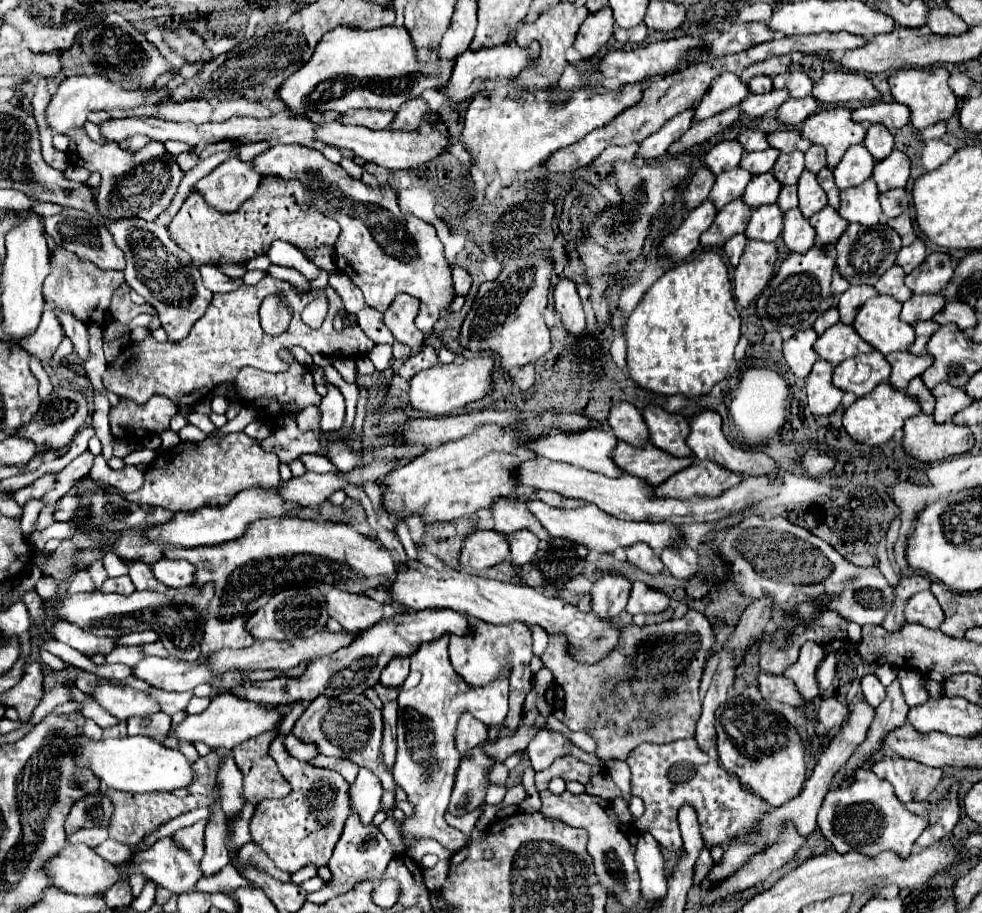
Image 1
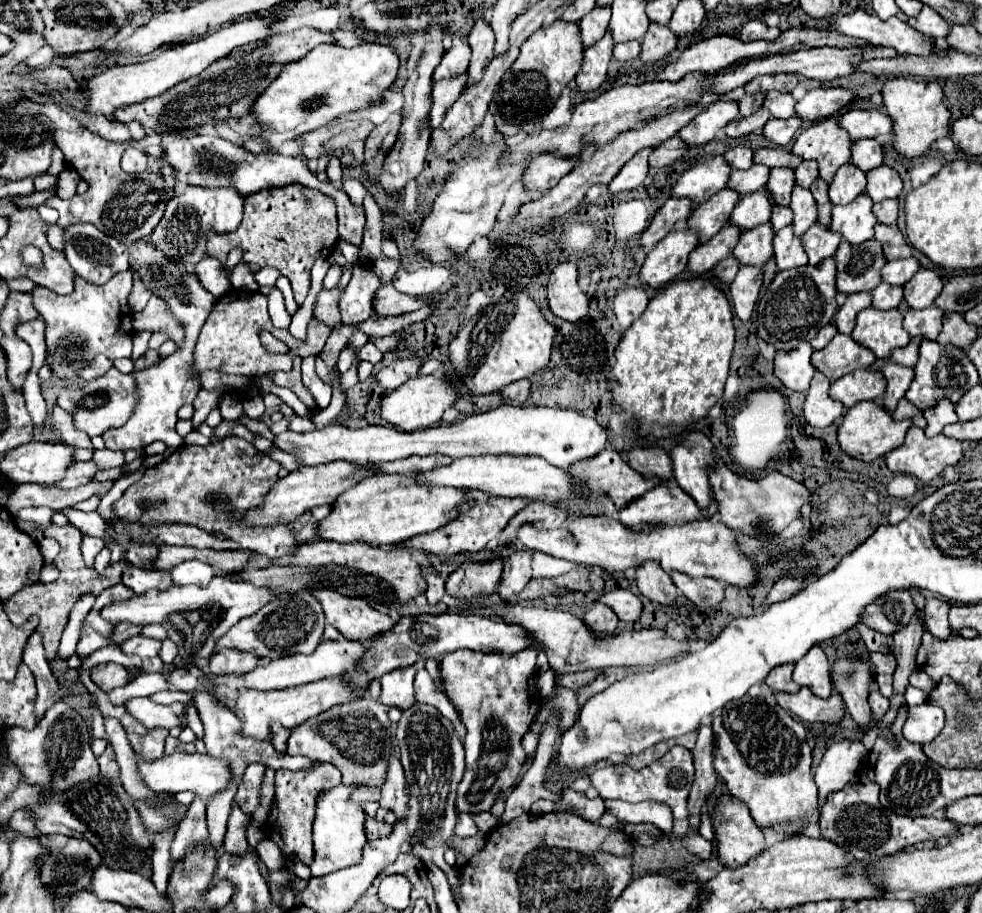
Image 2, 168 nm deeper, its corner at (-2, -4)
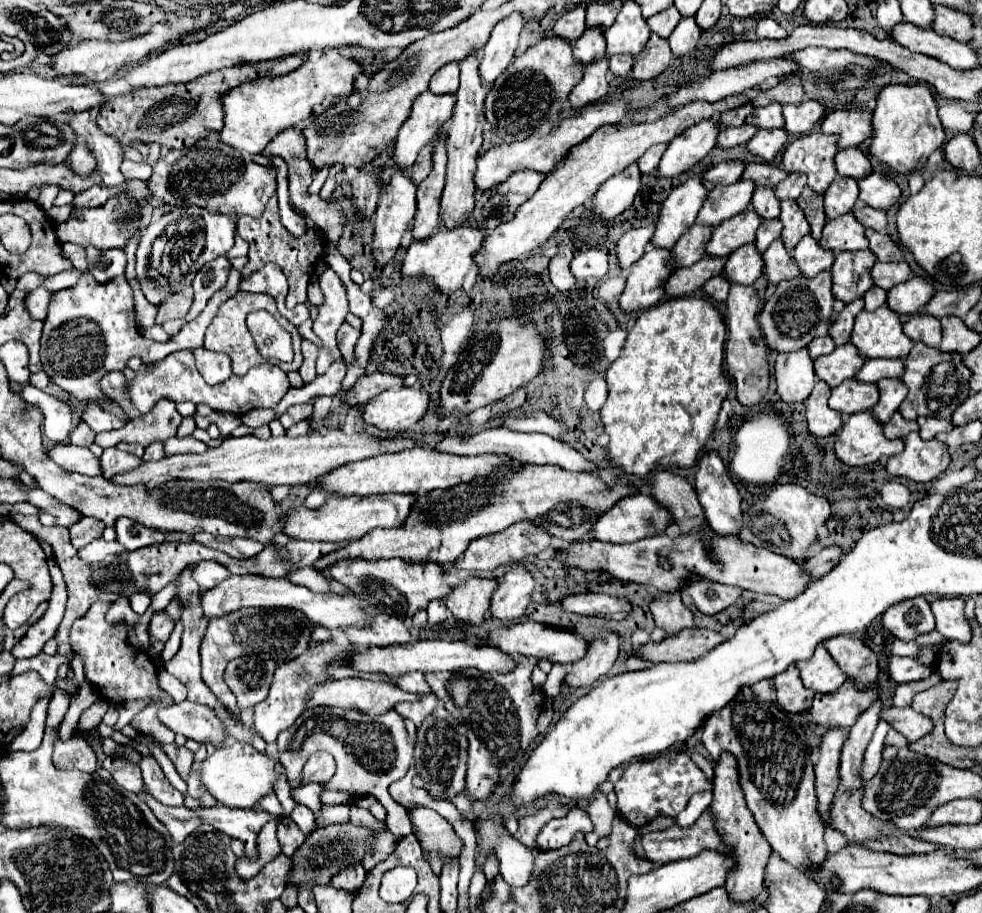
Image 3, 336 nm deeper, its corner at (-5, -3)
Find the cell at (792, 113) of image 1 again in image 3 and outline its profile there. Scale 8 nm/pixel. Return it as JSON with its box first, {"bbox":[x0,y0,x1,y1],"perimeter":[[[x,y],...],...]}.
{"bbox":[747,128,787,162],"perimeter":[[[775,128],[775,130],[757,130],[757,134],[747,142],[747,148],[751,154],[763,158],[765,162],[771,162],[775,154],[787,144],[787,130]]]}

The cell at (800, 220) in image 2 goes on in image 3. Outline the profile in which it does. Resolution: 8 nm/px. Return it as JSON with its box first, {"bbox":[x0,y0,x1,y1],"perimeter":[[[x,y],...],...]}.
{"bbox":[779,200,811,250],"perimeter":[[[787,200],[781,202],[781,216],[779,220],[783,222],[783,242],[787,250],[793,250],[795,244],[811,232],[811,226],[807,226],[807,218],[803,218],[803,212],[799,210],[797,200]]]}

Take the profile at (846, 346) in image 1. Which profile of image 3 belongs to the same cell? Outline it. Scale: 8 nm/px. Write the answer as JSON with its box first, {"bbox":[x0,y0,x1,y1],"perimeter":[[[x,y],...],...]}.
{"bbox":[815,342,865,388],"perimeter":[[[851,342],[837,346],[831,354],[819,356],[815,360],[815,374],[827,382],[831,388],[835,388],[837,384],[841,384],[847,378],[855,378],[855,374],[859,372],[859,368],[865,364],[863,356],[859,354],[859,350],[855,350],[855,346],[851,346]]]}

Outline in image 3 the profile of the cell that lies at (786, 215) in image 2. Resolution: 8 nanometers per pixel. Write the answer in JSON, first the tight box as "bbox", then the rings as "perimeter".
{"bbox":[755,218,783,252],"perimeter":[[[773,218],[771,222],[761,222],[759,230],[757,230],[757,236],[755,236],[755,244],[757,244],[757,250],[763,252],[775,238],[779,238],[783,226],[779,224],[777,218]]]}

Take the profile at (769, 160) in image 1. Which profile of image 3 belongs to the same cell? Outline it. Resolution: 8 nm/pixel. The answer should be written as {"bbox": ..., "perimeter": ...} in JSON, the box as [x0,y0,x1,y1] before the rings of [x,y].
{"bbox":[697,180,755,226],"perimeter":[[[739,180],[731,186],[715,186],[703,208],[699,210],[697,222],[719,226],[725,218],[731,218],[743,212],[751,204],[751,194],[755,192],[755,184],[751,180]]]}

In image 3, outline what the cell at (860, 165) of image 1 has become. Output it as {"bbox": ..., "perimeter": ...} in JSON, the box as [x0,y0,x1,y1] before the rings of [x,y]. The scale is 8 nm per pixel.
{"bbox":[825,176,859,218],"perimeter":[[[837,176],[825,192],[825,214],[827,218],[837,218],[849,212],[859,198],[859,186],[853,178]]]}

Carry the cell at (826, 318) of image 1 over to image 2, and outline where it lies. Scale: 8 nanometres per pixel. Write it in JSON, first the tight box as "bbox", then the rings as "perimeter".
{"bbox":[810,325,838,349],"perimeter":[[[828,325],[828,327],[822,327],[820,331],[818,331],[818,335],[810,341],[810,345],[814,347],[814,349],[824,349],[830,341],[832,341],[832,337],[836,335],[838,331],[836,331],[836,327],[834,325]]]}

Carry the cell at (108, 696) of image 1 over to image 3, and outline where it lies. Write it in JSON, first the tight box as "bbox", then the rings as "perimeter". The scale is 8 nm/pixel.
{"bbox":[157,700,225,746],"perimeter":[[[185,700],[173,706],[161,708],[157,716],[175,734],[183,734],[199,742],[211,740],[215,746],[221,746],[225,740],[223,724],[219,722],[217,714],[207,706]]]}

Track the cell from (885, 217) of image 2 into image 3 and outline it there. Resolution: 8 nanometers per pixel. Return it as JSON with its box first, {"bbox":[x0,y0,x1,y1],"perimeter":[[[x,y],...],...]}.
{"bbox":[855,206,887,232],"perimeter":[[[857,206],[855,208],[855,216],[867,228],[873,228],[877,232],[885,232],[887,230],[887,212],[885,210],[875,210],[871,206]]]}

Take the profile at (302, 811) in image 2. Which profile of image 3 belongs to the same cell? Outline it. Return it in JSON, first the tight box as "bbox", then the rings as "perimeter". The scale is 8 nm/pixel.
{"bbox":[301,752,335,786],"perimeter":[[[315,752],[307,764],[303,766],[303,778],[301,778],[301,786],[313,782],[313,780],[321,780],[321,782],[329,782],[335,774],[335,760],[331,758],[331,754],[327,752]]]}

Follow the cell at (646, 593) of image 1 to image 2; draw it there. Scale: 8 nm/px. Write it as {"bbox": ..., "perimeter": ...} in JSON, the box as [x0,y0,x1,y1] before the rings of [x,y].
{"bbox":[596,589,642,621],"perimeter":[[[614,589],[596,599],[598,603],[604,603],[606,607],[612,607],[612,611],[618,615],[620,621],[638,621],[642,615],[642,603],[640,599],[626,589]]]}

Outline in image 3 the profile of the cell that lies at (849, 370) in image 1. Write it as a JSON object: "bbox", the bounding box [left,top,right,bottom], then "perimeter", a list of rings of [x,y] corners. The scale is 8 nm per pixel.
{"bbox":[829,378,879,414],"perimeter":[[[849,378],[841,382],[837,388],[833,388],[829,406],[839,412],[855,414],[855,412],[871,410],[877,404],[877,400],[879,400],[877,384],[867,384],[867,382],[859,382],[857,378]]]}

